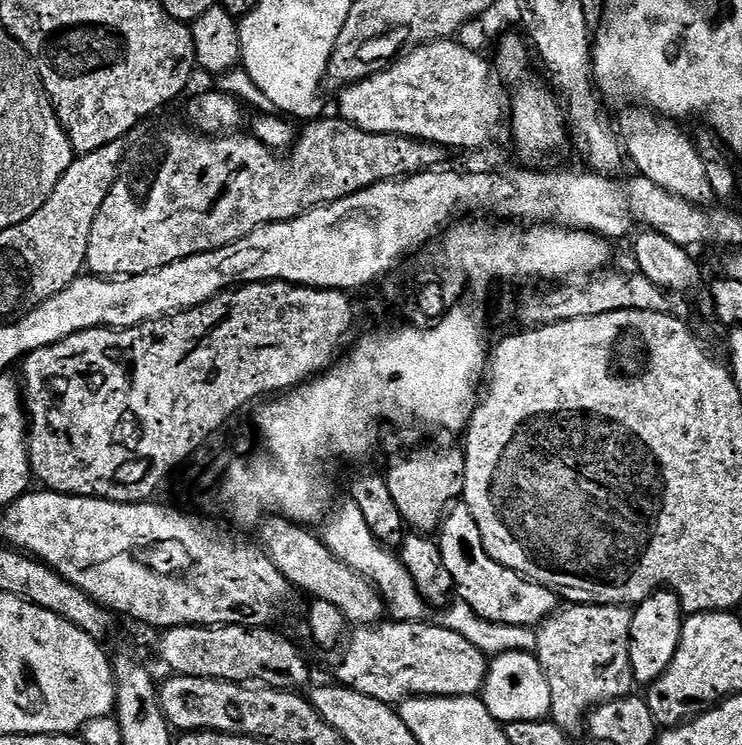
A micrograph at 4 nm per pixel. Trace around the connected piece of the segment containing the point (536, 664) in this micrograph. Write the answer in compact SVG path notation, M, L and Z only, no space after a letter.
M507 652L495 657L488 666L482 699L493 718L504 726L542 720L552 710L550 682L546 682L544 667L531 652Z

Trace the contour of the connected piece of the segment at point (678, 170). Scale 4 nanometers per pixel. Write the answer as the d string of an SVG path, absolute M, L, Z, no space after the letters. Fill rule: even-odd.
M628 106L618 120L618 128L622 133L622 143L629 161L636 163L635 171L639 175L650 178L650 182L658 182L662 190L670 190L680 198L686 198L692 204L708 206L714 200L710 184L710 174L706 174L706 166L698 154L691 135L683 132L683 127L671 121L659 118L655 112L643 106Z

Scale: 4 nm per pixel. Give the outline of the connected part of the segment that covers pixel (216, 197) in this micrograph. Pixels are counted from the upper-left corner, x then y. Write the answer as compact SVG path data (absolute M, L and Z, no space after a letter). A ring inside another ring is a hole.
M316 118L307 125L305 132L299 133L298 139L291 149L289 160L283 160L283 155L277 154L273 149L261 141L255 135L240 136L241 134L201 134L191 127L184 128L164 128L161 132L156 132L153 136L148 136L140 145L136 152L129 151L124 157L123 164L120 165L120 174L117 176L110 194L106 194L106 202L102 202L102 210L98 210L97 217L94 218L93 229L90 232L89 250L86 268L91 275L103 276L105 278L119 278L121 276L137 276L146 274L150 270L158 270L175 260L190 258L194 254L209 252L215 248L221 248L227 244L238 242L246 238L254 230L258 230L267 224L277 224L283 220L293 220L304 212L309 212L311 208L319 208L321 204L333 204L335 200L341 200L347 196L353 196L355 192L366 190L370 186L380 184L384 180L399 180L406 176L413 176L415 172L427 172L441 167L440 164L446 156L445 149L439 144L431 143L427 140L417 140L411 136L391 136L390 134L378 134L377 132L367 132L358 126L348 124L339 118L324 120Z

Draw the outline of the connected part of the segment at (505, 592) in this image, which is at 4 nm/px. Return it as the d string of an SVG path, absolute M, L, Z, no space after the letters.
M462 502L448 509L448 514L438 529L438 543L446 569L455 584L455 595L468 604L474 614L490 622L532 628L543 624L557 611L558 596L551 588L527 580L490 558L478 530L478 522L474 522L470 510Z

